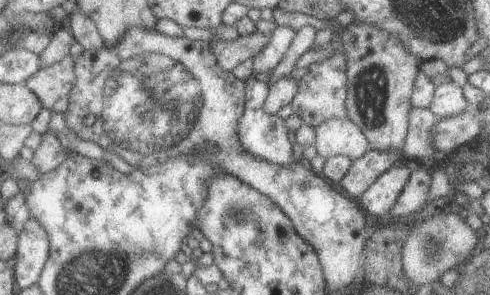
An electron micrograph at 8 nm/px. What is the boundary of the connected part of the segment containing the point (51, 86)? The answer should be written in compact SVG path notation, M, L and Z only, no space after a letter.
M67 54L63 59L37 69L23 83L39 99L43 109L51 110L57 99L68 95L74 81L74 57Z

